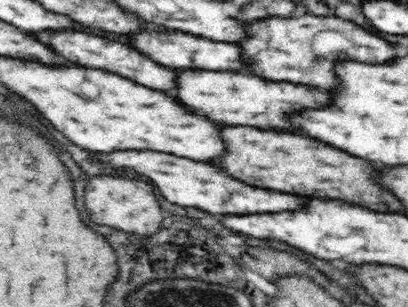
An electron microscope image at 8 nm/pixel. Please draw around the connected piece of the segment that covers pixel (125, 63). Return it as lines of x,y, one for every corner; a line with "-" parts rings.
63,30
63,32
37,32
33,34
41,44
53,48
57,54
61,54
63,58
67,60
73,60
77,64
83,64
87,68
101,68
101,70
107,70
107,72
113,72
113,74
119,74
123,78
129,78
137,84
143,84
147,88
153,88
153,90
163,90
167,92
169,88
175,86
175,72
173,70
167,70
163,66
159,66
157,62
149,60
147,56
141,56
137,54
135,48
129,48
121,42
115,42
115,40
105,40
105,38
99,38
99,36
93,36
93,34
87,34
87,32
75,32
75,30

